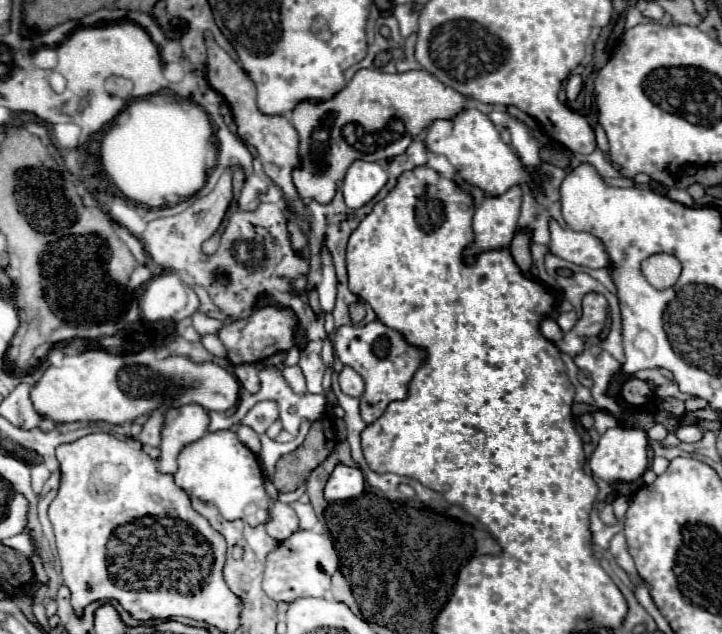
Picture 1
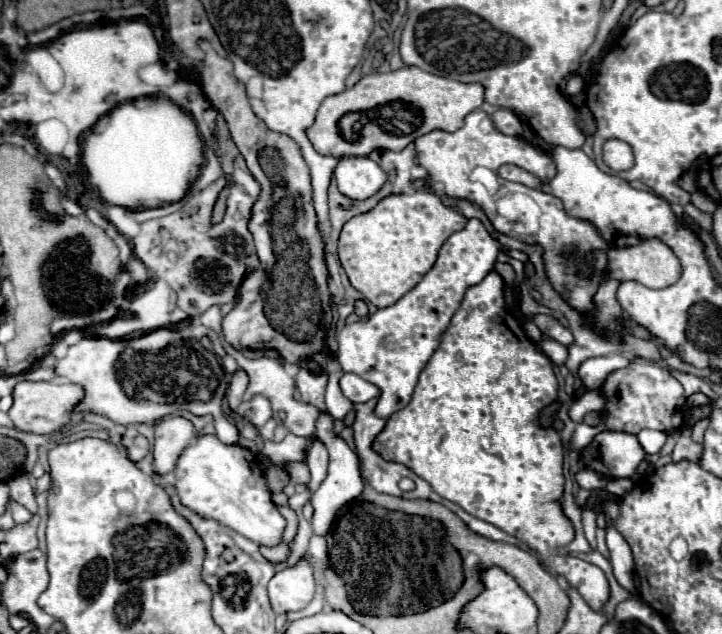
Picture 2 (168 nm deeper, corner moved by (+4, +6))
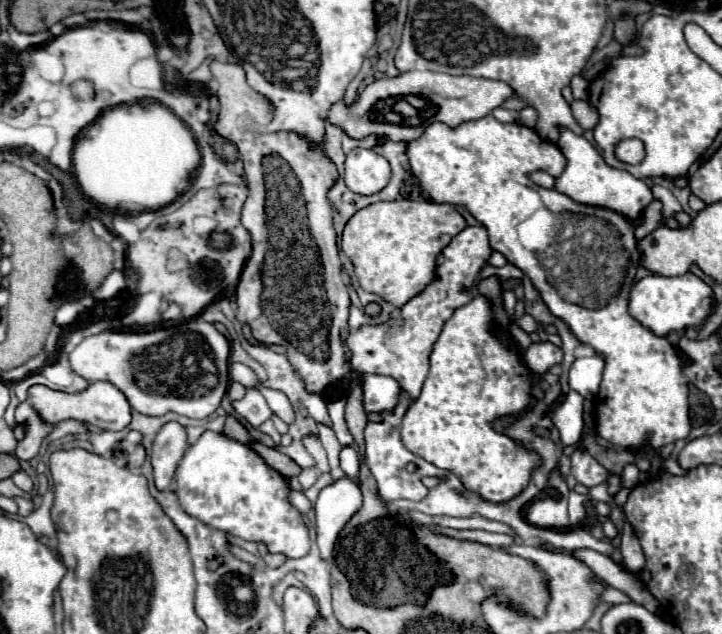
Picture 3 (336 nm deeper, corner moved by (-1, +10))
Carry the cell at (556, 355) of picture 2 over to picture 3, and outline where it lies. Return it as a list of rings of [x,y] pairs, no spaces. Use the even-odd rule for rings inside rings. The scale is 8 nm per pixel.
[[[539,342],[539,344],[531,344],[529,350],[523,354],[527,360],[527,366],[531,368],[531,372],[535,374],[545,374],[551,366],[559,364],[563,360],[563,352],[561,348],[549,344],[549,342]]]

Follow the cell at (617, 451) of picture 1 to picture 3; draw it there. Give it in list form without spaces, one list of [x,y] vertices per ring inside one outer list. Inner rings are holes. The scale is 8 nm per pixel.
[[[635,464],[625,466],[621,478],[623,478],[623,484],[625,484],[627,488],[635,488],[635,486],[639,484],[639,470],[637,470],[637,466],[635,466]]]

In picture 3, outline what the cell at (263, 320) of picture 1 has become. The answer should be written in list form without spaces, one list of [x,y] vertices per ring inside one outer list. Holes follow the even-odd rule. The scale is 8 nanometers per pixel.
[[[213,60],[211,72],[219,84],[219,116],[213,128],[221,138],[237,146],[245,164],[245,182],[249,188],[249,196],[241,212],[241,224],[253,238],[253,254],[241,272],[241,280],[235,292],[237,320],[251,326],[251,334],[257,342],[285,346],[289,362],[305,382],[305,390],[311,394],[323,394],[329,384],[335,384],[353,372],[351,352],[345,344],[345,338],[349,336],[347,320],[351,302],[347,286],[341,278],[341,260],[335,244],[337,232],[333,228],[331,204],[327,200],[327,192],[339,178],[337,168],[319,144],[311,144],[307,138],[295,132],[265,132],[265,126],[271,122],[271,102],[247,84],[245,72],[239,64]]]

